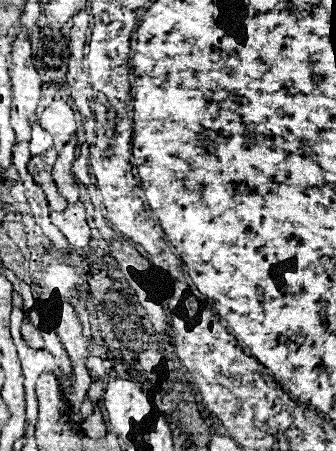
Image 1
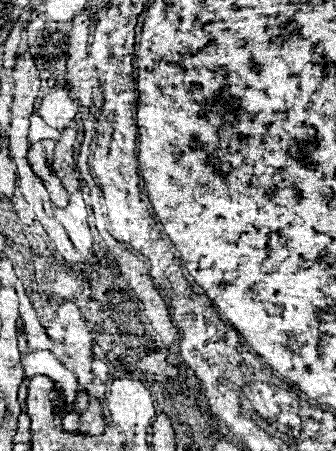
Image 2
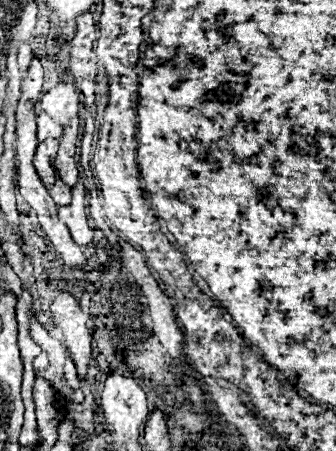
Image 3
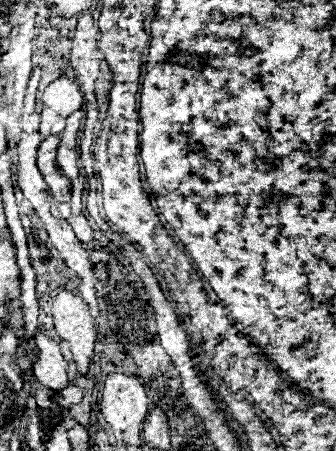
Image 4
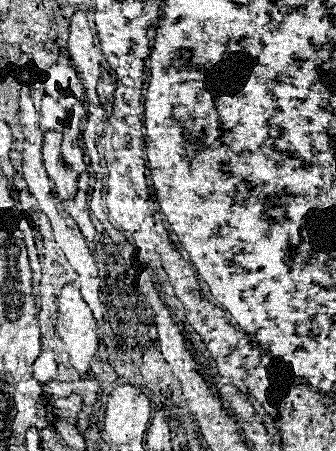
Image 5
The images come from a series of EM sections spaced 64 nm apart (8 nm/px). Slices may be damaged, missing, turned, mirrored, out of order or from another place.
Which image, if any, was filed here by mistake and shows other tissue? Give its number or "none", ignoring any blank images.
none

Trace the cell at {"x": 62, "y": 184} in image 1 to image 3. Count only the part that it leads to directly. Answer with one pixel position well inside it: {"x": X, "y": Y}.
{"x": 66, "y": 161}

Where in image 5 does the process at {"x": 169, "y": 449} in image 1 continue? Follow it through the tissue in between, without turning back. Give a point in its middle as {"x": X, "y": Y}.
{"x": 158, "y": 437}

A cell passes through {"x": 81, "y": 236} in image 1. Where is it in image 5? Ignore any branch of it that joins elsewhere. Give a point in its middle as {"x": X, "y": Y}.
{"x": 77, "y": 207}

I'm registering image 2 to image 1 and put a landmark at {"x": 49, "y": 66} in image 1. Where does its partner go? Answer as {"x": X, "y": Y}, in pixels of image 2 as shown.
{"x": 49, "y": 65}

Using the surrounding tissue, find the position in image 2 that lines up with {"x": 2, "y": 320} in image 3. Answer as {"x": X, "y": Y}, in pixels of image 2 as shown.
{"x": 3, "y": 321}

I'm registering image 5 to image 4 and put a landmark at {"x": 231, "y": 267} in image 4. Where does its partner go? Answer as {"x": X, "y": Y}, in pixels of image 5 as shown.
{"x": 229, "y": 271}

